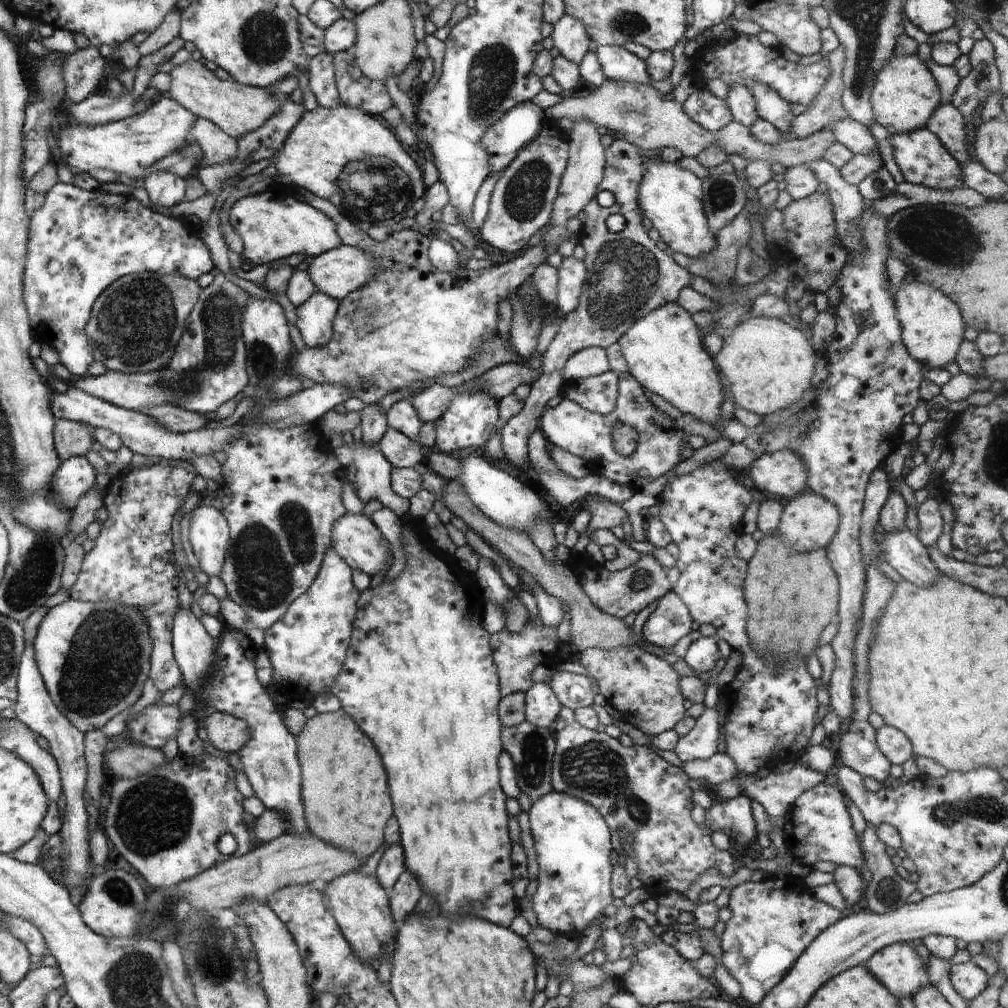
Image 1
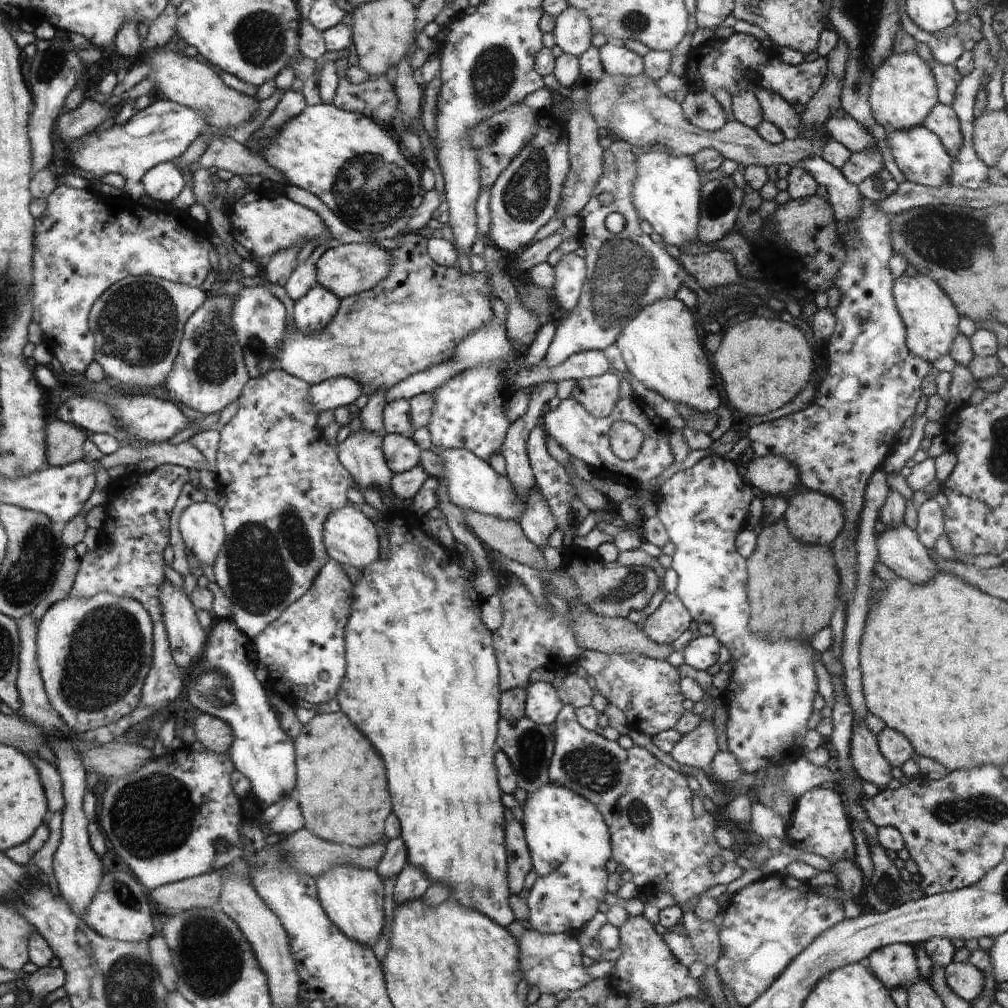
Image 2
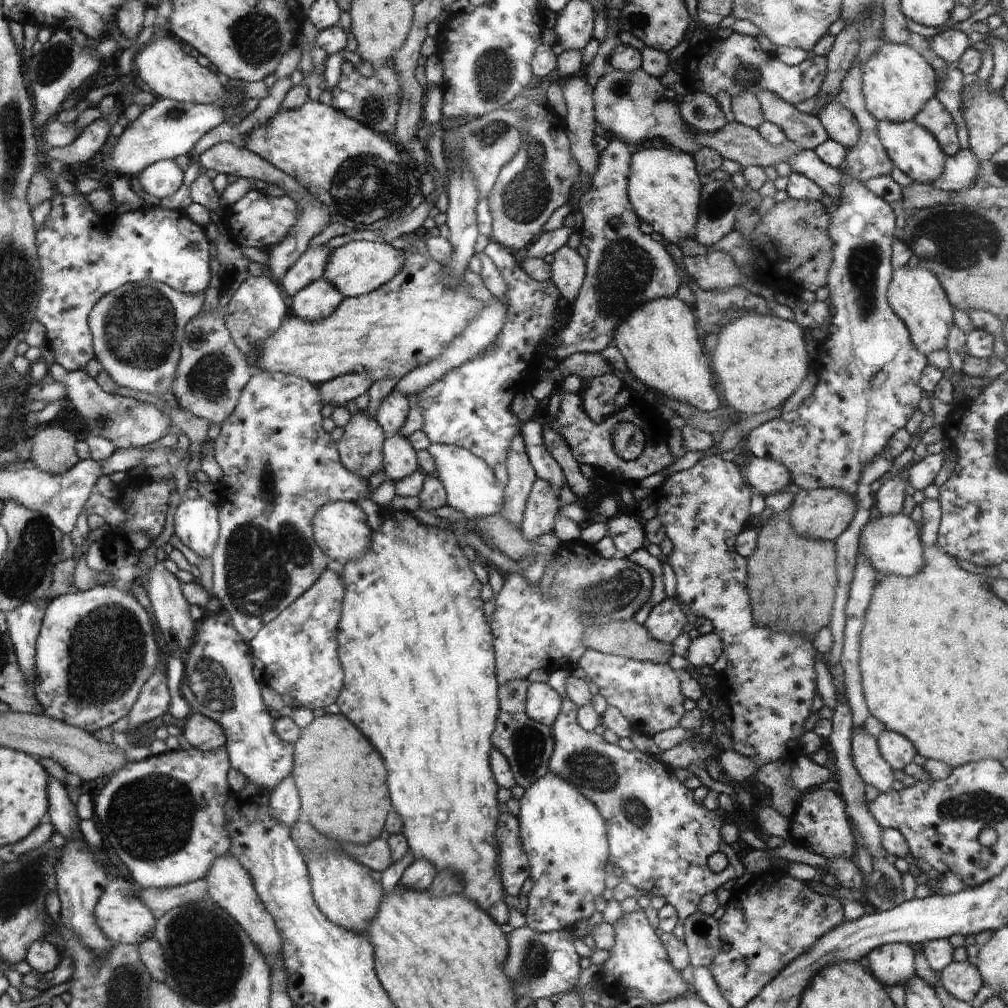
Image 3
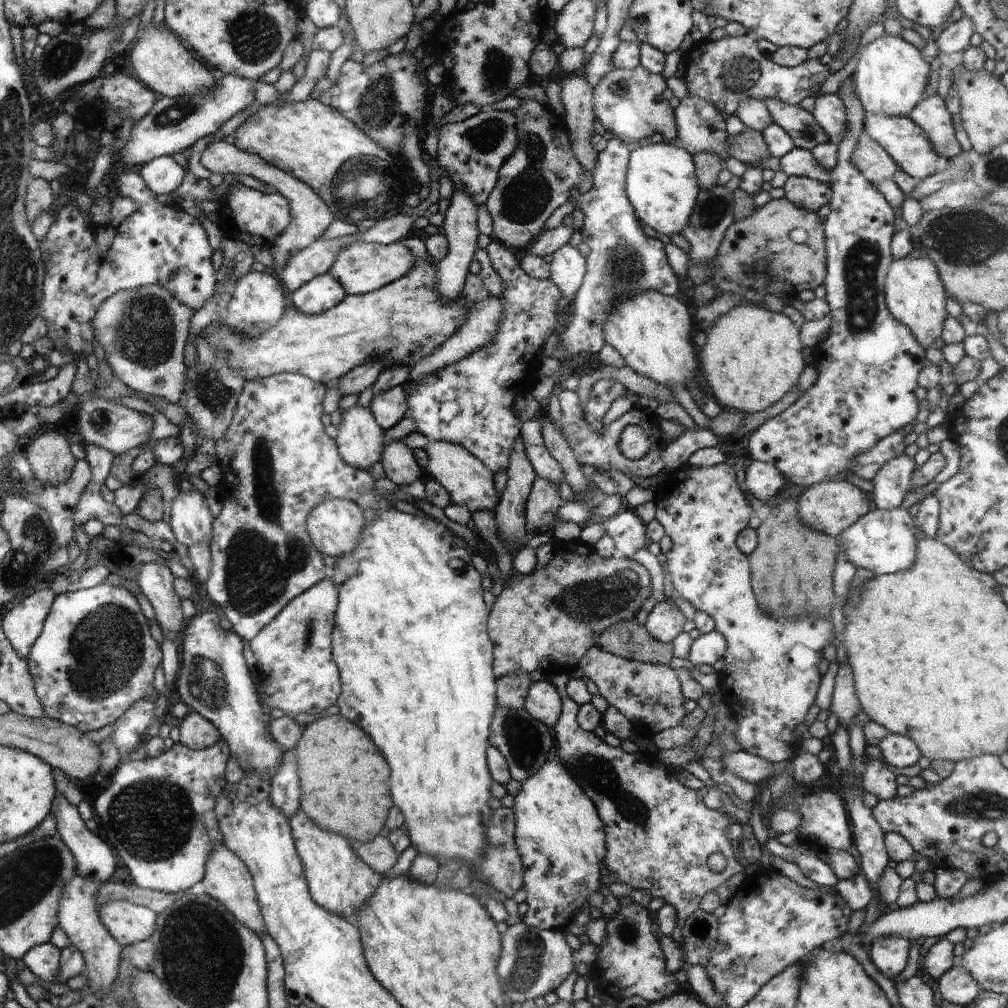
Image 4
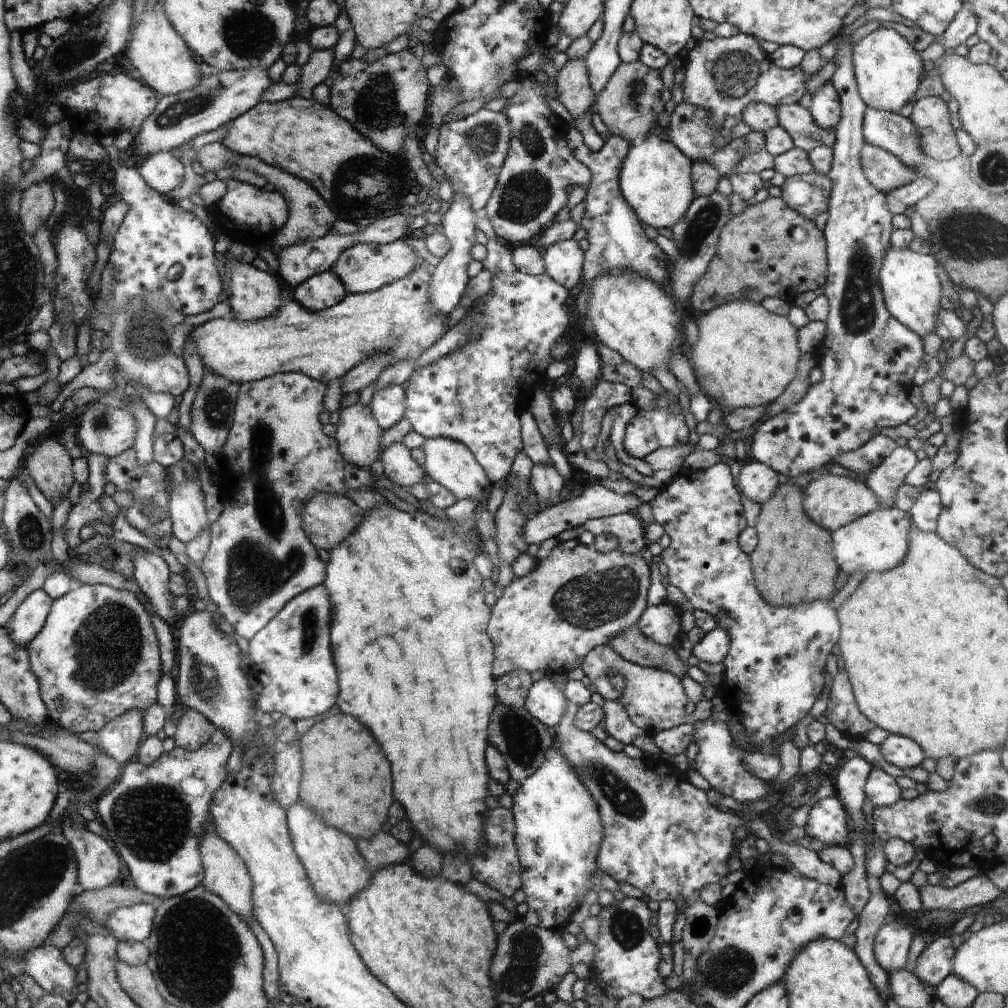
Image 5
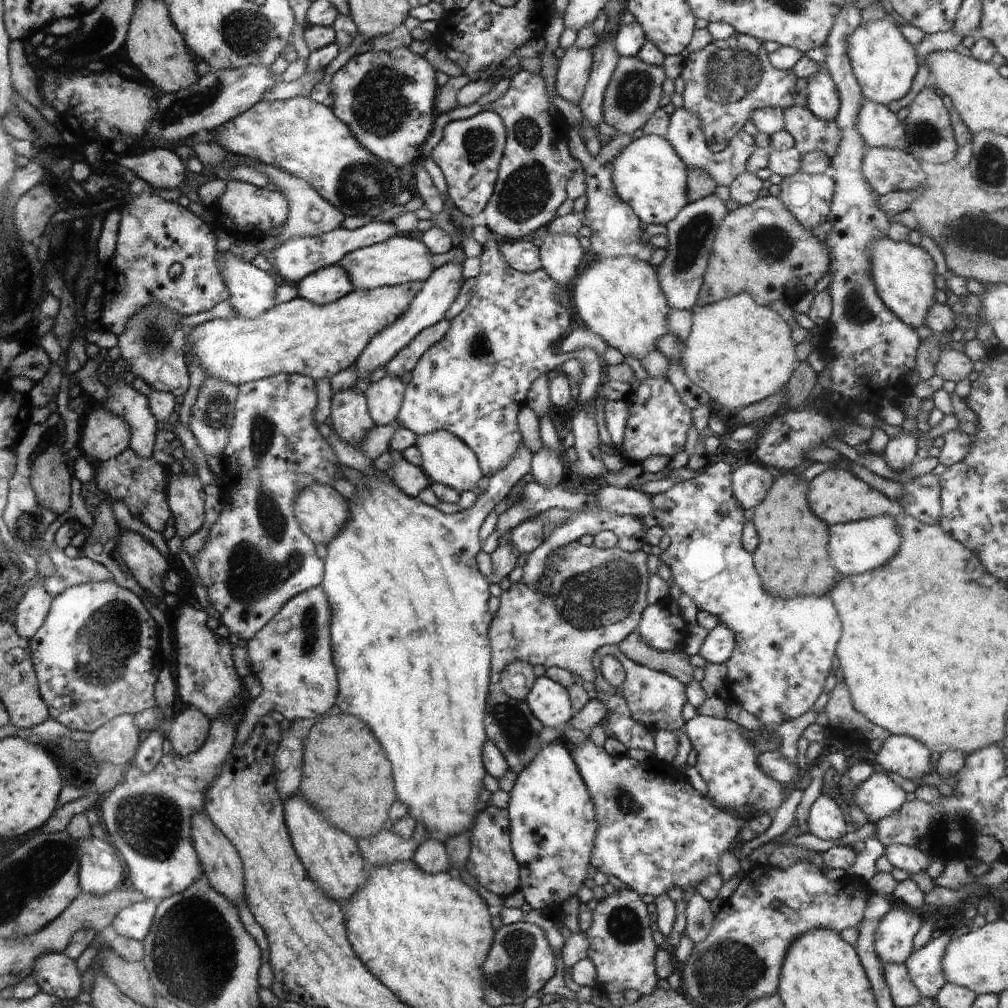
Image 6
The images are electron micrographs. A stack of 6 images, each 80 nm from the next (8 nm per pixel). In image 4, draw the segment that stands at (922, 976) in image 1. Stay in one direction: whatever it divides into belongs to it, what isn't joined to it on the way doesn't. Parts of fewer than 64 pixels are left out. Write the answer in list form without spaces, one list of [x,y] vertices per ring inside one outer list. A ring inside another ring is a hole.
[[[882,936],[866,951],[876,969],[890,980],[900,975],[908,964],[912,944],[900,936]]]

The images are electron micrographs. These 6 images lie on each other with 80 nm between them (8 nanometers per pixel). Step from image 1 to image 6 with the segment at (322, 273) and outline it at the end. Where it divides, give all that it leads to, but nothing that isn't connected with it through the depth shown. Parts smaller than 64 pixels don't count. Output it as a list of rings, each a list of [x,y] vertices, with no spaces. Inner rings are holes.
[[[408,234],[390,236],[384,242],[362,247],[353,252],[344,251],[344,258],[338,262],[349,273],[353,288],[379,288],[407,283],[424,283],[436,270],[432,265],[435,256],[422,240],[412,240]]]

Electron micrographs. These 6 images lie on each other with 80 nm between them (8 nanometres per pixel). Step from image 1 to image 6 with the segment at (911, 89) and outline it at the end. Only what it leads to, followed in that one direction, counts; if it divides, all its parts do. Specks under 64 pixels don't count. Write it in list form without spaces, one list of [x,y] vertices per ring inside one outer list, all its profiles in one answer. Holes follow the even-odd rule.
[[[888,16],[856,26],[848,38],[846,52],[862,97],[866,100],[888,107],[892,102],[904,98],[911,90],[918,72],[917,50],[906,41],[898,26]]]

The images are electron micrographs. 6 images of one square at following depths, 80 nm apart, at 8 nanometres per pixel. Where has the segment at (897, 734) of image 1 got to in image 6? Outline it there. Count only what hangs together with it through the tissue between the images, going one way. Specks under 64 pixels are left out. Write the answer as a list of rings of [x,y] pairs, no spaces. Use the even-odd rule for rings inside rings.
[[[890,735],[880,751],[872,756],[875,763],[883,770],[896,773],[919,785],[921,779],[936,772],[936,765],[931,762],[931,751],[910,736]]]

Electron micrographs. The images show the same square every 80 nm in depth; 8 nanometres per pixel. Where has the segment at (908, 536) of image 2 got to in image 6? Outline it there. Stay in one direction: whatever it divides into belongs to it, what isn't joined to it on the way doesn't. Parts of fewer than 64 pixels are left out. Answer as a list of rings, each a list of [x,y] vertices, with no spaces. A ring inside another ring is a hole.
[[[878,516],[829,526],[828,558],[839,576],[860,575],[881,568],[896,556],[898,548],[900,548],[900,532],[895,516]]]

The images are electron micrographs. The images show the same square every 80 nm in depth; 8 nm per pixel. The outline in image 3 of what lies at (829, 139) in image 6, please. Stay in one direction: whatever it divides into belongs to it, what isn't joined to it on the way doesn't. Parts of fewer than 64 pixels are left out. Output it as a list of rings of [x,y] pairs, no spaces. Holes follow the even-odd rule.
[[[758,92],[755,96],[764,108],[766,121],[776,124],[788,141],[800,144],[805,150],[814,150],[829,139],[817,116],[800,112],[772,92]]]

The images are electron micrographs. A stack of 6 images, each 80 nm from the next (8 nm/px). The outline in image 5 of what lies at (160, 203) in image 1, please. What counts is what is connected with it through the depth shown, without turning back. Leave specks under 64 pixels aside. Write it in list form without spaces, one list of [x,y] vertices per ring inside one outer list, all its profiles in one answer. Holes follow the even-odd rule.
[[[172,151],[156,152],[145,157],[140,164],[136,164],[135,169],[140,172],[140,176],[150,188],[167,194],[182,184],[184,170]]]

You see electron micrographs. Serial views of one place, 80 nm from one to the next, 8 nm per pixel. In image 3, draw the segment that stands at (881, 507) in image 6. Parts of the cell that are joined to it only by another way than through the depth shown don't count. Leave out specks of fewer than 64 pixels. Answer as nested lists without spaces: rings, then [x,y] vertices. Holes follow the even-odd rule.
[[[838,488],[797,489],[788,510],[790,524],[798,536],[809,540],[836,541],[850,526],[856,514],[856,496]]]

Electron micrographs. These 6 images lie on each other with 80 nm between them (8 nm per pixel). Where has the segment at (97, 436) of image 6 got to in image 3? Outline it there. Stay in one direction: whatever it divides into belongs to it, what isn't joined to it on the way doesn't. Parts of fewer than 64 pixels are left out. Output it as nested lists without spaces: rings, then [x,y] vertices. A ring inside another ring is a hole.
[[[55,363],[48,365],[48,374],[56,382],[64,383],[68,393],[67,398],[74,402],[78,414],[84,416],[84,420],[90,424],[88,432],[110,440],[115,450],[128,450],[152,444],[167,436],[168,428],[173,426],[168,414],[166,412],[162,414],[162,410],[158,410],[154,404],[138,402],[134,398],[124,398],[124,396],[110,396],[103,392],[96,380],[84,368],[68,372]]]

